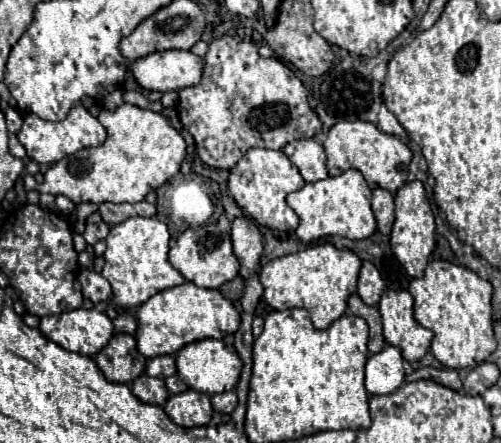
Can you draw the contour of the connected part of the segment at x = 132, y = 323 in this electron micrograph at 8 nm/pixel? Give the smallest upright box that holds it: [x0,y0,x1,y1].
[114,313,138,335]

